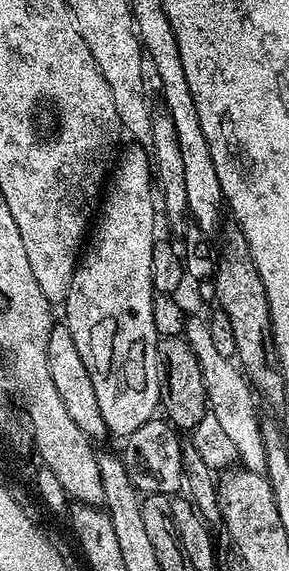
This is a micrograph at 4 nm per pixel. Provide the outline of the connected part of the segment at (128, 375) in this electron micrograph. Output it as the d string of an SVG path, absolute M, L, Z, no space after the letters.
M129 142L124 148L125 145L115 160L116 176L108 177L103 192L103 214L96 217L95 227L84 245L77 269L73 271L71 290L63 305L63 323L70 328L75 347L90 374L99 411L108 431L121 438L127 438L139 430L143 422L154 419L156 412L153 411L156 408L158 411L163 400L163 380L157 363L159 337L153 313L155 293L151 282L151 258L155 243L153 231L157 228L157 216L159 220L159 204L155 199L155 172L146 145Z

